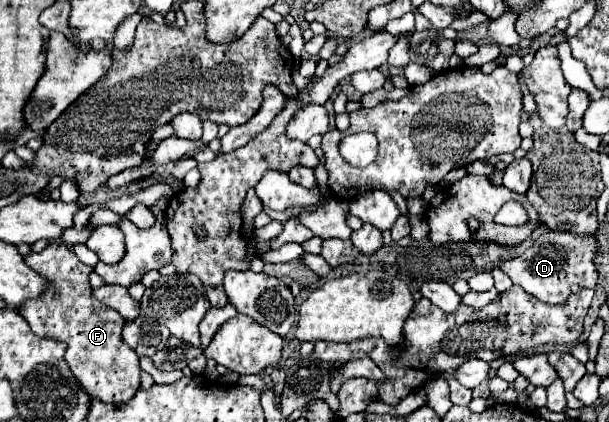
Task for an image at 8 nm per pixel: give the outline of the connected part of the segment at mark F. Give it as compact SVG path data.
M57 240L49 242L43 252L27 254L23 258L31 270L43 274L43 278L53 284L53 292L57 292L41 294L41 298L29 300L25 306L17 308L17 312L29 322L31 332L69 344L65 360L91 398L99 398L103 402L127 402L141 384L139 358L121 338L121 328L125 324L123 316L93 298L89 284L93 268L83 264L63 242Z

